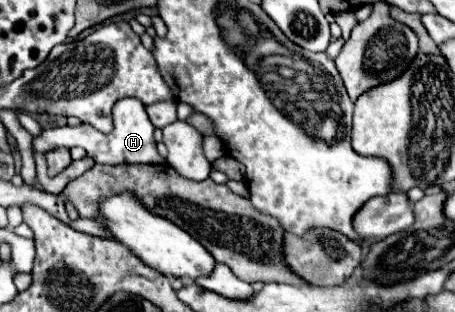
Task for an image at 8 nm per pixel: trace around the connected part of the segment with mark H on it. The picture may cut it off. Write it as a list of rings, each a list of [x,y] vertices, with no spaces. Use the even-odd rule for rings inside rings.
[[[126,97],[120,99],[114,109],[114,131],[104,135],[100,131],[96,131],[92,125],[82,123],[78,127],[56,127],[56,129],[44,129],[38,137],[34,137],[32,141],[32,151],[34,153],[46,153],[52,147],[82,147],[90,159],[94,159],[94,163],[102,163],[102,165],[120,165],[120,163],[164,163],[166,159],[160,157],[158,149],[156,149],[156,141],[154,141],[154,125],[150,123],[146,109],[140,101]]]

